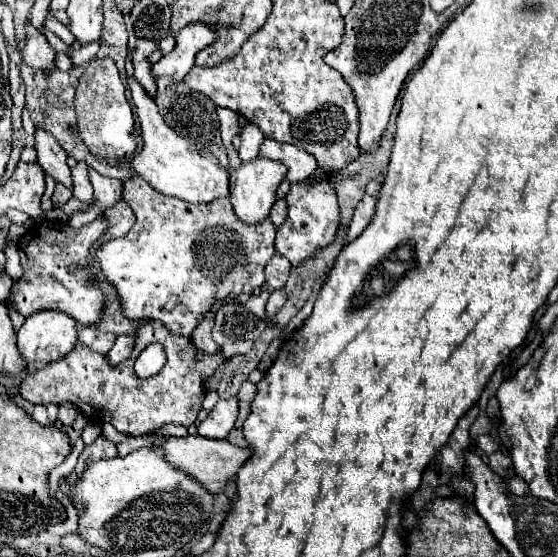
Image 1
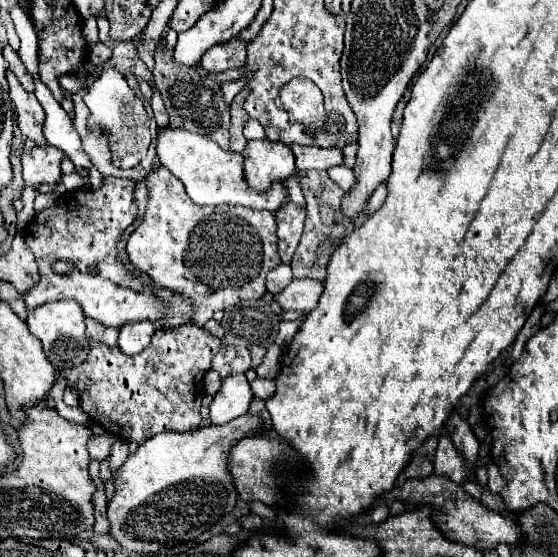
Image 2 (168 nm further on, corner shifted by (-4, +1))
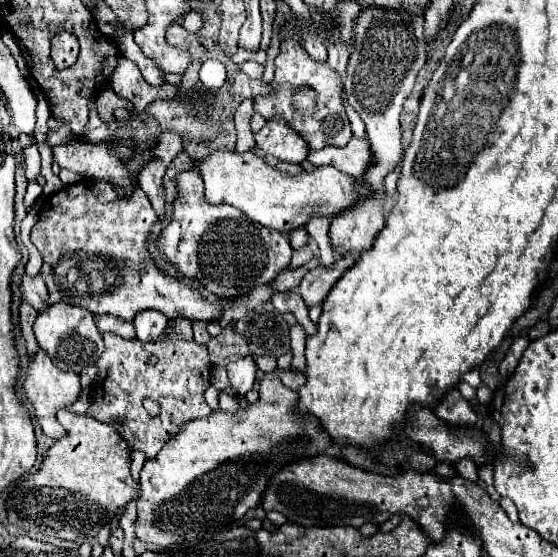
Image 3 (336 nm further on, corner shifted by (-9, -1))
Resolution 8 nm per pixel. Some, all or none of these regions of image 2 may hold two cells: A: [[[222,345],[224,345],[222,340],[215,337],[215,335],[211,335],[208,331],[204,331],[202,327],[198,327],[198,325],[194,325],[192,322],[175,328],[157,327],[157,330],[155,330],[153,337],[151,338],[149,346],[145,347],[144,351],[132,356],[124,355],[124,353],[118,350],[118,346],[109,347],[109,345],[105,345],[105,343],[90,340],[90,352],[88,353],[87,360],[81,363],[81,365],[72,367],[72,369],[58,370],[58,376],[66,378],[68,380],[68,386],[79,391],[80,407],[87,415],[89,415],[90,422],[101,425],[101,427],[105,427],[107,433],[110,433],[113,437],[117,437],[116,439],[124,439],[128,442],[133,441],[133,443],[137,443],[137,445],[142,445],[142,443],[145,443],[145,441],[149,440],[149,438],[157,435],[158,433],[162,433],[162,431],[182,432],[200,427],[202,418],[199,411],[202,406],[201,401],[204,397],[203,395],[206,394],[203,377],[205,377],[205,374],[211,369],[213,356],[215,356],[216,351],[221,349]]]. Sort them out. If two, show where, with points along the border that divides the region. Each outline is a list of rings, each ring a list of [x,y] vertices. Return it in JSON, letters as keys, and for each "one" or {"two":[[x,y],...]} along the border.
{"A":"one"}

